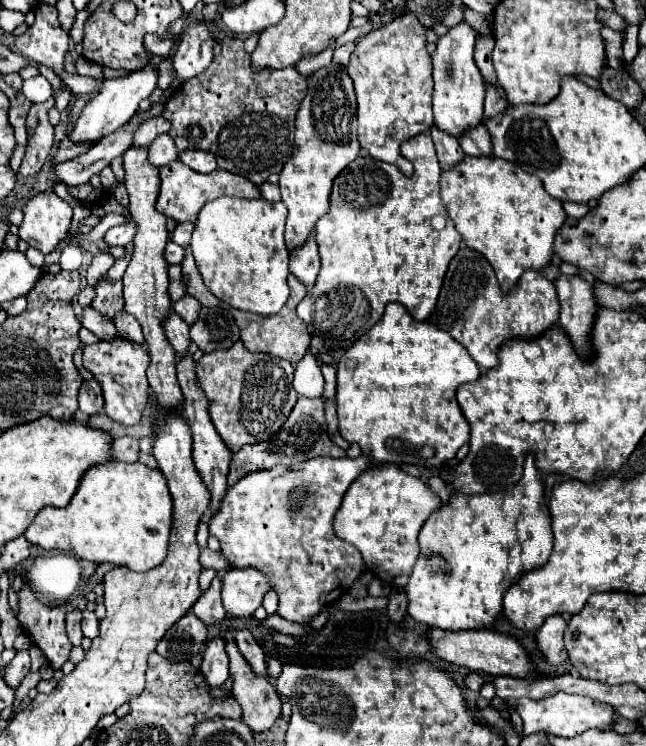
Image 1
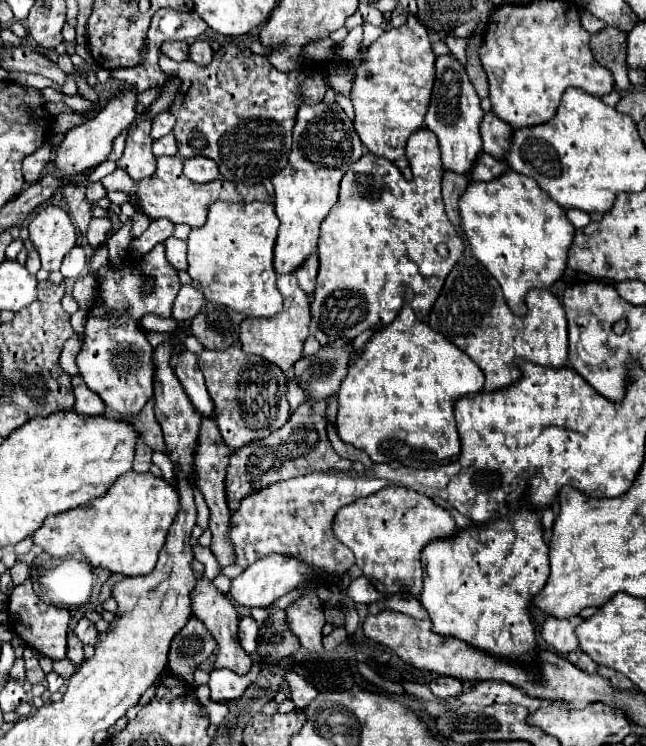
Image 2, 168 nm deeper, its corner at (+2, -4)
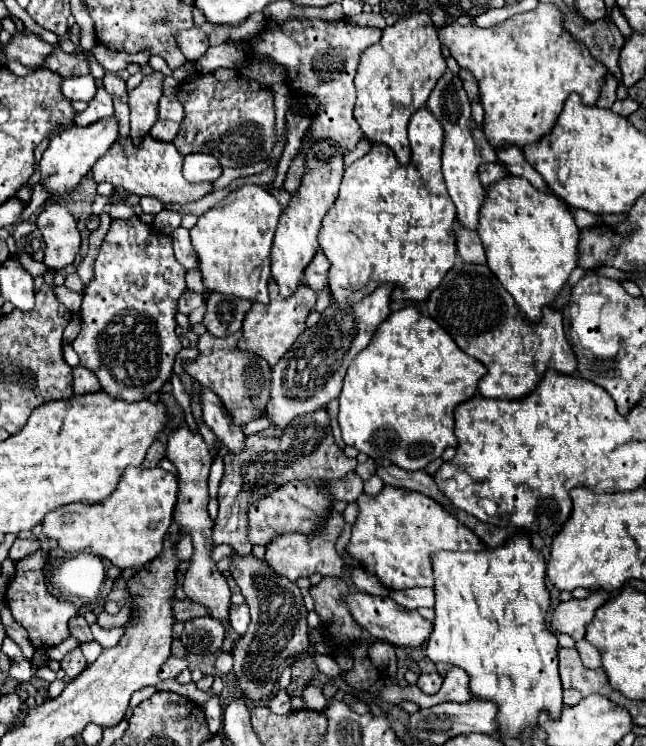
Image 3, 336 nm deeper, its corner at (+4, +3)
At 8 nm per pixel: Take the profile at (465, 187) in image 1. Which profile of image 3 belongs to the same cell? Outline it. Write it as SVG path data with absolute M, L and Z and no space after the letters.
M506 176L496 184L490 184L484 196L484 208L480 208L480 228L478 236L486 250L486 264L496 274L500 284L514 296L516 304L522 308L530 322L540 322L542 306L550 304L562 284L568 280L570 272L578 266L576 246L578 246L578 226L574 224L570 208L550 192L536 190L528 180L518 176Z

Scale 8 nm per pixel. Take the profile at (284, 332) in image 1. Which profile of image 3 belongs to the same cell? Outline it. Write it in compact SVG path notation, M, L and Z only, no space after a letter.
M274 280L268 282L268 292L270 292L270 304L264 306L254 302L250 312L246 314L242 326L242 340L238 342L238 346L242 350L262 356L268 364L276 364L276 360L280 360L280 356L284 356L284 352L288 352L288 348L296 342L296 336L300 336L300 332L306 330L304 322L316 304L316 294L306 284L300 284L300 288L296 288L292 296L282 298Z

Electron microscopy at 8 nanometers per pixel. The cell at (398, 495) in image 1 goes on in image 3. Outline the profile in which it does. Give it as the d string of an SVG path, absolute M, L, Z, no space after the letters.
M384 486L380 494L368 496L362 494L358 500L358 516L356 522L352 524L352 538L346 546L348 554L360 562L360 566L366 572L372 572L378 576L378 580L392 590L404 590L404 588L414 588L414 586L434 586L434 576L432 576L432 564L430 564L430 554L438 550L484 550L484 544L480 538L466 528L456 516L446 512L436 500L414 492L406 488L394 488L394 486Z

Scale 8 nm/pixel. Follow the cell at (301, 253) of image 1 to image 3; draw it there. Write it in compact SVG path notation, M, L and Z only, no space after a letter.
M322 250L316 252L316 256L312 258L312 264L308 264L308 268L304 270L304 282L314 290L320 292L326 288L326 272L328 272L330 264L328 258L324 256Z

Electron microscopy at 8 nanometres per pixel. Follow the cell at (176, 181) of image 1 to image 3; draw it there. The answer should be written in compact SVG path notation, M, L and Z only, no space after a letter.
M146 136L140 148L134 148L132 142L120 142L120 140L114 142L108 154L104 154L92 168L92 178L96 184L110 182L114 188L124 188L130 194L158 198L164 206L190 204L214 192L212 184L192 184L184 180L182 156L180 152L176 152L176 146L168 142L158 142L152 136Z

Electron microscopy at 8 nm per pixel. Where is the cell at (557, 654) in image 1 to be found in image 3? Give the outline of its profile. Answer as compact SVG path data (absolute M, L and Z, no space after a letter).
M592 592L588 598L572 598L560 602L552 614L552 630L558 634L568 634L574 640L582 640L586 624L592 620L594 612L608 600L606 592Z

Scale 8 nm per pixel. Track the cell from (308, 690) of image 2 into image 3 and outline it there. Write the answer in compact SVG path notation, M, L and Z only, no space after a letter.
M312 684L306 686L304 692L302 692L302 700L312 710L320 710L322 712L326 708L326 698L322 696L322 690L318 686L312 686Z

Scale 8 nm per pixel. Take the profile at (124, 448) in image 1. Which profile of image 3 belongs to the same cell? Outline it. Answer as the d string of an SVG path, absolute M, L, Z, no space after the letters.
M156 440L156 442L150 446L150 450L146 452L146 458L144 458L142 466L144 466L144 468L156 468L158 462L160 462L164 456L166 456L166 446L164 446L160 440Z

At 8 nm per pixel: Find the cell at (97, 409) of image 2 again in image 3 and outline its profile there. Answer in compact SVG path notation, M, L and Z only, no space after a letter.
M76 366L74 370L74 394L80 396L80 394L94 394L94 392L100 392L100 382L98 378L94 376L94 372L82 368L82 366Z

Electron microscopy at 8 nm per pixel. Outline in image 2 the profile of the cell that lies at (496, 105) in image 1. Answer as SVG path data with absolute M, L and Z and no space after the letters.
M486 113L480 125L482 141L484 141L484 151L492 155L494 159L500 159L506 163L506 153L510 151L510 135L512 129L502 123L494 113Z

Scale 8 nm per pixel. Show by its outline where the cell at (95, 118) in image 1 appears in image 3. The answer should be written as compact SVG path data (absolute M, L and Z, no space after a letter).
M102 118L88 126L72 126L50 140L48 150L40 160L40 182L52 192L52 196L64 196L72 192L78 182L90 172L90 168L108 152L108 148L118 140L118 118Z

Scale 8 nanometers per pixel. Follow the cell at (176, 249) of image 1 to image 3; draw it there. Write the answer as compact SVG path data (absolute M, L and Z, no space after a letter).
M176 228L172 232L172 240L174 240L174 256L176 260L186 268L186 270L192 270L196 268L196 252L190 244L190 234L186 228Z

